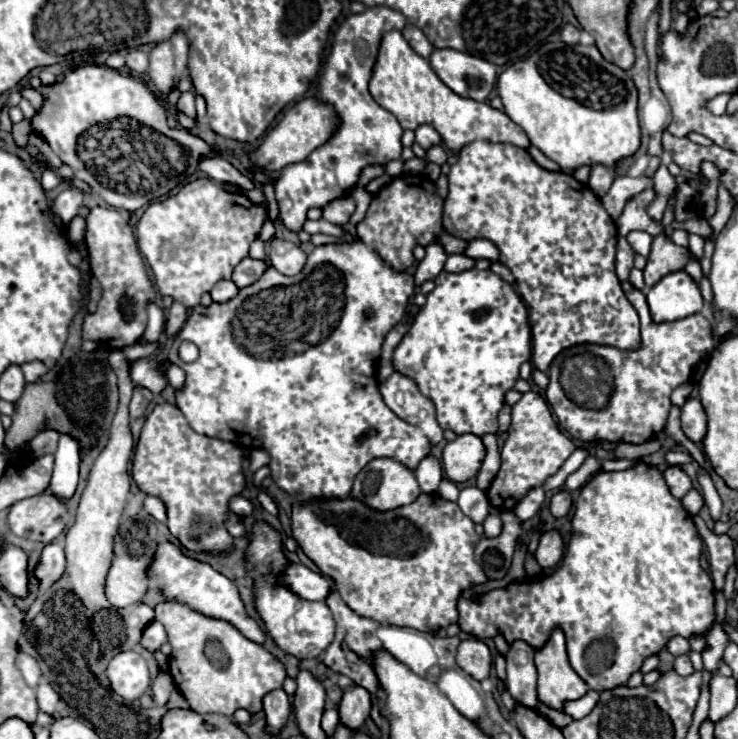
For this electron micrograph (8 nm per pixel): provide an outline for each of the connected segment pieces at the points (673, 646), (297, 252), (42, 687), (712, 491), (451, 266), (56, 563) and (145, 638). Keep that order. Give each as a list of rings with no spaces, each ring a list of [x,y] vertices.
[[[674,637],[674,639],[670,639],[670,643],[668,643],[666,647],[668,647],[668,651],[670,651],[674,657],[678,657],[678,655],[686,655],[686,653],[690,651],[688,639],[684,639],[684,637]]]
[[[272,239],[270,243],[270,265],[280,271],[282,275],[298,275],[302,271],[306,263],[306,253],[290,243],[290,241],[282,241],[282,239]]]
[[[42,681],[36,687],[36,693],[38,693],[38,707],[40,707],[40,711],[54,713],[56,711],[56,705],[60,701],[60,697],[56,695],[56,691],[52,691],[52,687],[46,681]]]
[[[699,469],[698,481],[702,488],[703,497],[706,506],[714,522],[720,520],[722,513],[722,500],[714,486],[709,473],[703,469]]]
[[[448,255],[444,269],[448,273],[460,273],[460,271],[466,271],[466,269],[472,269],[472,267],[474,267],[474,259],[468,259],[466,255]]]
[[[50,543],[42,549],[40,555],[40,567],[38,567],[38,579],[40,579],[40,587],[48,587],[54,581],[58,581],[64,573],[64,565],[66,565],[66,557],[64,557],[64,547],[60,547],[58,543]]]
[[[152,621],[146,629],[144,629],[144,635],[142,635],[142,647],[150,653],[154,653],[156,649],[160,649],[160,645],[166,643],[166,631],[164,627],[158,623],[158,621]]]

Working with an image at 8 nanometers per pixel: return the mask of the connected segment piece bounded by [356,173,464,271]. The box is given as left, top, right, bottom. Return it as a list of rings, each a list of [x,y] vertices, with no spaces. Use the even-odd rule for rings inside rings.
[[[404,173],[372,195],[372,203],[366,211],[364,221],[356,225],[358,239],[374,249],[382,257],[382,261],[394,271],[406,271],[410,265],[414,265],[414,245],[428,245],[432,241],[440,241],[446,253],[462,253],[464,241],[452,237],[442,229],[442,203],[444,201],[438,197],[436,185],[426,175]]]

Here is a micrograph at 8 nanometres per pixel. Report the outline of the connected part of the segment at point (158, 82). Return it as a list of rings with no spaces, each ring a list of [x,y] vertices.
[[[178,31],[168,41],[158,43],[150,51],[148,77],[160,93],[168,95],[178,85],[178,79],[186,69],[186,61],[188,61],[188,41],[184,33]]]

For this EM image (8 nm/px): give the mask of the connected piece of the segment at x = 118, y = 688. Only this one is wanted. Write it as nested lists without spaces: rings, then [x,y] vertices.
[[[122,651],[108,663],[108,679],[112,689],[126,701],[136,701],[150,689],[148,665],[136,651]]]

